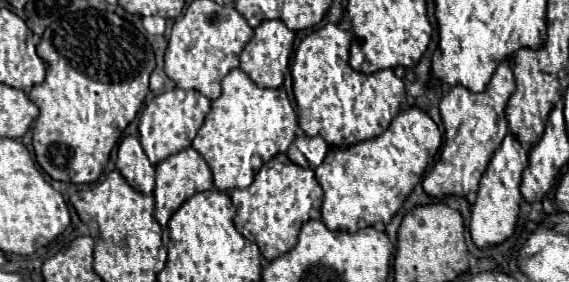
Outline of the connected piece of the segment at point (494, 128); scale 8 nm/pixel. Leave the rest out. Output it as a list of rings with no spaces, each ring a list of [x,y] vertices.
[[[509,59],[501,61],[483,93],[473,93],[463,85],[449,87],[447,95],[439,103],[439,111],[445,123],[445,145],[441,149],[439,161],[423,179],[423,189],[427,195],[441,199],[445,195],[467,195],[471,191],[477,191],[479,179],[487,169],[489,159],[501,145],[503,137],[509,133],[505,107],[513,91],[515,79]]]

